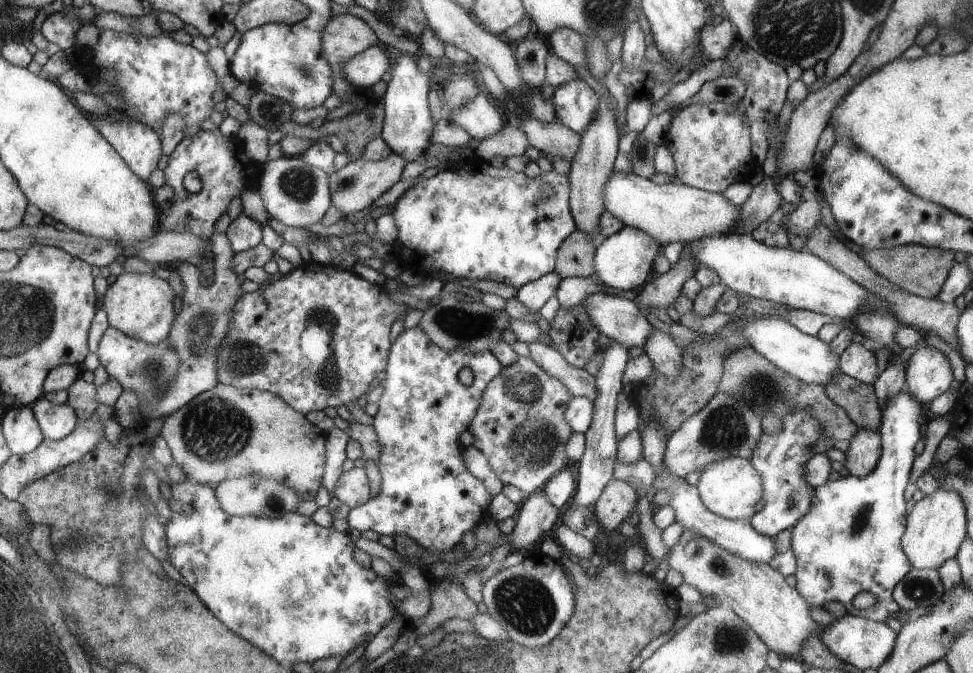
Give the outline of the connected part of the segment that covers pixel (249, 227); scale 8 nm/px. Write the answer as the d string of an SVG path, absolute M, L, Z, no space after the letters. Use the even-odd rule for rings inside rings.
M243 213L231 220L226 232L228 242L236 253L254 249L263 241L263 226Z

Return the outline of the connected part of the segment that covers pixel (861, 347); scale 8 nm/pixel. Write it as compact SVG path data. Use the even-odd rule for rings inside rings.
M866 344L848 345L839 356L838 368L842 373L867 385L873 385L879 378L876 355Z

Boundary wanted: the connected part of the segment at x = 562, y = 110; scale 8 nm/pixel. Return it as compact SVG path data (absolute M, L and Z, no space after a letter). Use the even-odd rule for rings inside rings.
M570 80L555 88L552 104L556 110L556 121L582 136L584 130L594 122L600 97L586 81Z

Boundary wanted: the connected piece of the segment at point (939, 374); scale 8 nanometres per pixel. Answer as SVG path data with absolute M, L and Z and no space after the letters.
M924 343L908 360L902 391L916 396L920 402L930 403L946 392L954 379L948 358L940 350Z

